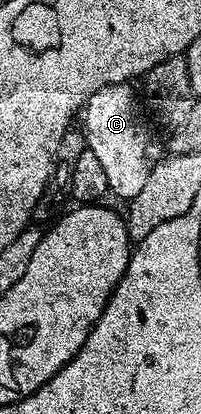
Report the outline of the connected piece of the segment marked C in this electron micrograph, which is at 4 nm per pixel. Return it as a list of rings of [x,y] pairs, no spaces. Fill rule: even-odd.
[[[128,82],[104,86],[99,88],[99,92],[95,92],[95,96],[89,98],[88,104],[83,108],[83,131],[88,149],[95,152],[99,164],[103,164],[110,191],[114,195],[117,193],[124,200],[139,195],[143,184],[163,154],[162,143],[161,146],[157,143],[152,128],[145,123],[146,115],[139,101],[138,91],[136,94],[133,88]]]

